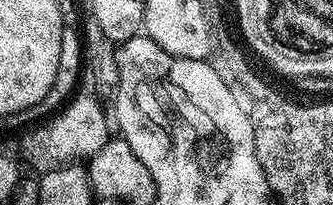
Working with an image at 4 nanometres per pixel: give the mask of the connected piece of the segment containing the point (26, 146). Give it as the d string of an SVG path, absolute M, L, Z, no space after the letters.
M82 82L72 98L52 118L34 126L31 133L22 134L20 136L20 138L22 137L22 156L20 155L20 158L22 160L25 158L29 163L41 163L46 155L49 160L43 165L44 170L54 171L60 167L68 167L80 164L82 161L88 161L93 158L95 153L99 153L99 149L103 149L108 131L105 124L106 116L101 115L101 107L92 99L93 94L95 94L95 88L92 83Z

